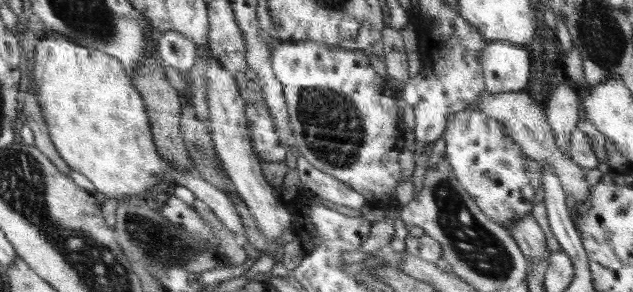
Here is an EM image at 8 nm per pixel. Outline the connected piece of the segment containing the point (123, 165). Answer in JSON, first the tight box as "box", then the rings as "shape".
{"box":[31,29,168,199],"shape":[[[40,29],[31,66],[31,86],[53,145],[70,168],[90,179],[101,197],[120,199],[139,195],[162,180],[168,167],[160,160],[160,152],[152,142],[153,130],[150,130],[151,122],[148,122],[147,110],[144,110],[145,102],[142,102],[133,79],[117,58],[75,43],[61,33]]]}

